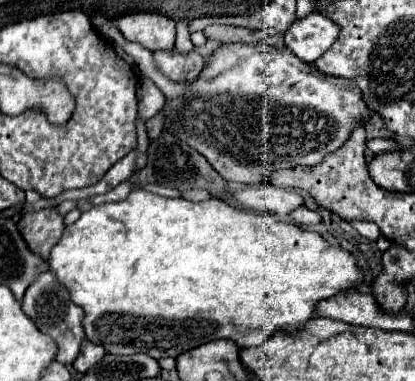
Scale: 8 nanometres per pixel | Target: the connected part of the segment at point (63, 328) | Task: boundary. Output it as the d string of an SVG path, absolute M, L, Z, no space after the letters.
M50 269L42 271L42 275L38 275L38 281L34 281L32 287L26 289L26 295L22 297L20 305L22 305L22 311L34 321L34 325L42 333L46 333L54 339L54 343L58 347L56 361L70 365L76 359L76 355L80 353L80 343L84 339L84 327L82 327L84 311L72 303L70 293L66 291L66 287L62 287L62 283L58 283L54 271L50 271Z

